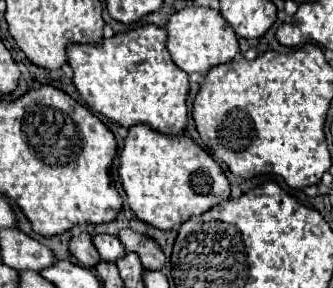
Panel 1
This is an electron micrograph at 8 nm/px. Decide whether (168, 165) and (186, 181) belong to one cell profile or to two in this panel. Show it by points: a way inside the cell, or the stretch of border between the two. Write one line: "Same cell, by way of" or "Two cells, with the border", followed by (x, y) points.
Same cell, by way of (176, 173)

